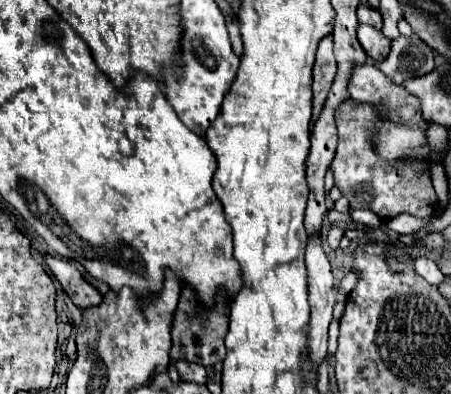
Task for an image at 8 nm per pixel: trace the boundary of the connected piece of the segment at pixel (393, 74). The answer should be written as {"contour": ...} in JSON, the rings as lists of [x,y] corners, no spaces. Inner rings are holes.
{"contour":[[[399,35],[393,39],[393,49],[383,63],[375,63],[391,81],[403,83],[413,75],[427,75],[433,69],[433,49],[417,35],[409,39]]]}

